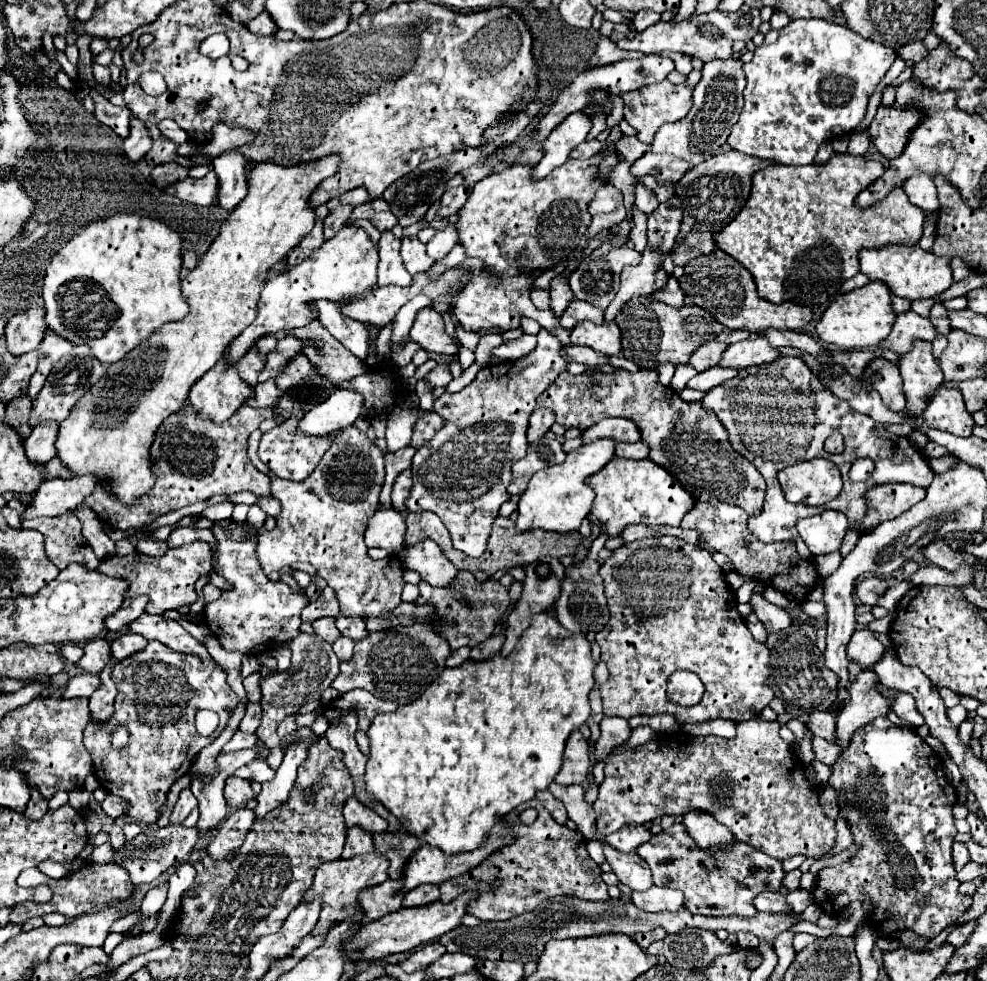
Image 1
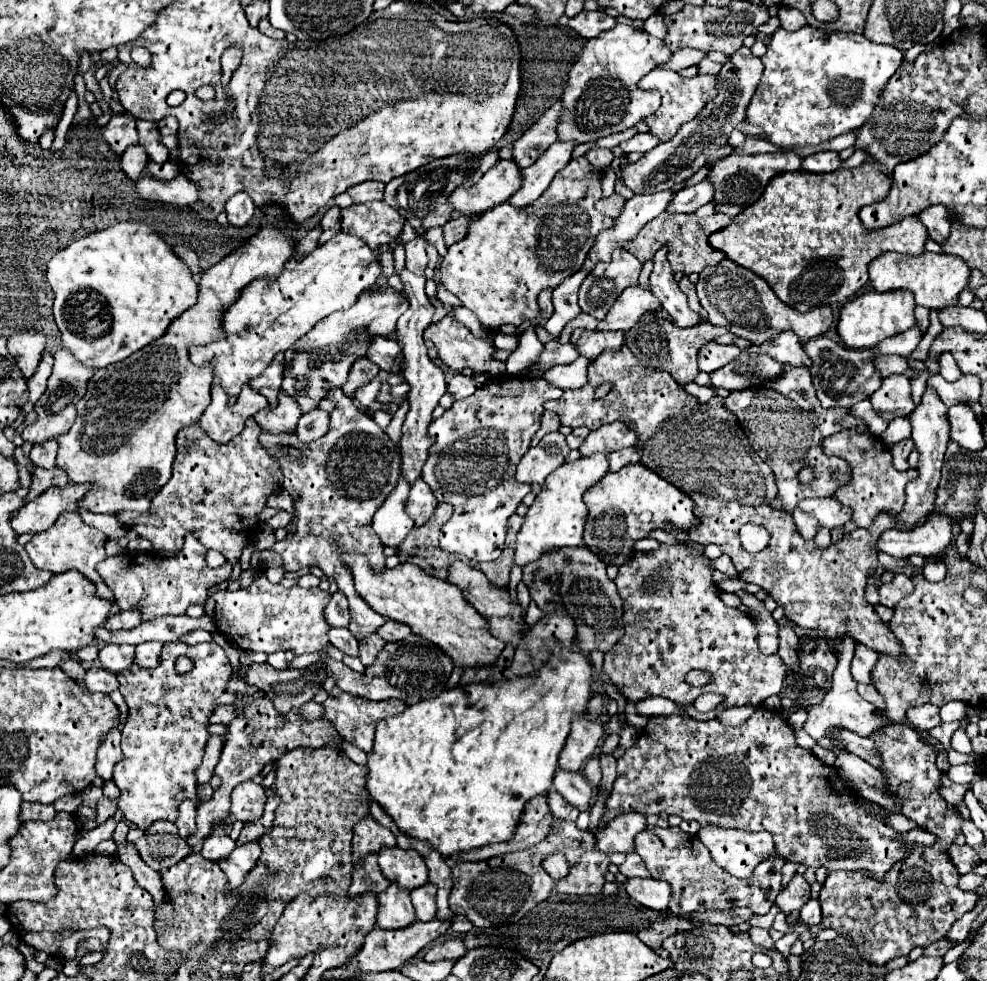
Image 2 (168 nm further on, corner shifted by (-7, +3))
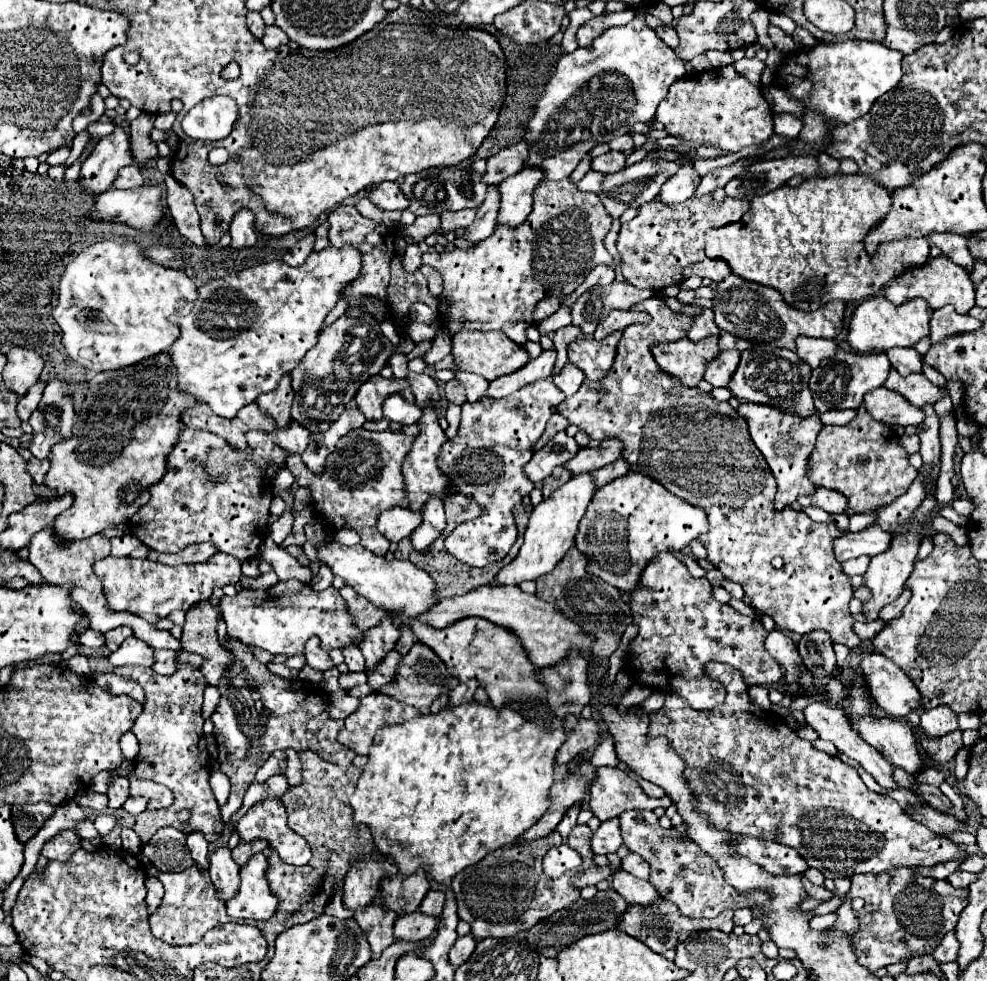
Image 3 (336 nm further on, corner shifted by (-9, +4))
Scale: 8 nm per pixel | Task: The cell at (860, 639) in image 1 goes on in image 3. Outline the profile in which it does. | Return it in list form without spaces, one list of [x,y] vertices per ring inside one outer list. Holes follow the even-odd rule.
[[[864,653],[860,661],[862,677],[870,695],[888,717],[902,719],[920,703],[920,693],[900,667],[880,653]]]

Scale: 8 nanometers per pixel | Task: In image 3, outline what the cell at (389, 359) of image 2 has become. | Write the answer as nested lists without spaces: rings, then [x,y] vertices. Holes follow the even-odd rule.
[[[408,371],[406,381],[410,383],[410,391],[412,391],[412,393],[414,393],[414,397],[416,397],[416,405],[426,403],[428,399],[430,399],[430,401],[434,401],[434,403],[436,403],[436,401],[440,401],[438,385],[436,385],[436,381],[434,381],[430,375]]]

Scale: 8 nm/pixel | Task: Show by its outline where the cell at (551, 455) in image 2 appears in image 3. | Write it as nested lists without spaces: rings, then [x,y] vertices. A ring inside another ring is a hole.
[[[564,431],[556,433],[540,451],[534,451],[532,459],[526,463],[524,473],[530,481],[544,481],[556,465],[566,463],[578,453],[578,443],[574,437],[568,437]]]

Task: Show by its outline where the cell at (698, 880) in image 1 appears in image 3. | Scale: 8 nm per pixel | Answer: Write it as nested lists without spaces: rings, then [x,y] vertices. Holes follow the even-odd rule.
[[[626,811],[620,815],[622,839],[624,845],[638,853],[650,865],[650,883],[660,891],[664,899],[676,903],[680,913],[692,919],[700,917],[716,917],[724,909],[742,909],[750,907],[760,899],[764,903],[764,895],[756,895],[756,891],[748,891],[748,895],[740,895],[740,891],[732,889],[720,867],[710,855],[704,855],[700,847],[688,837],[672,837],[670,829],[660,827],[656,815],[652,811]]]

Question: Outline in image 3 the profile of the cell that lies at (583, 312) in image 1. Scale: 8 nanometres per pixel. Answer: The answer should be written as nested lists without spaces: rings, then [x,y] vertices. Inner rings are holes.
[[[568,325],[568,327],[562,327],[554,333],[552,341],[554,341],[554,349],[558,351],[558,359],[556,359],[556,367],[554,367],[554,373],[558,373],[566,363],[568,363],[568,357],[566,357],[566,345],[580,339],[580,337],[586,337],[580,329]]]

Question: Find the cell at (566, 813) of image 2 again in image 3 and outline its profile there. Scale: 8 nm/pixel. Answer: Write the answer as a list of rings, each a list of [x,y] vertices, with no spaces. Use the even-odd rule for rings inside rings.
[[[580,805],[570,807],[570,809],[566,811],[566,815],[564,815],[564,819],[560,821],[560,825],[556,827],[556,831],[562,835],[562,839],[566,839],[568,833],[572,831],[572,827],[576,825],[576,817],[578,817],[578,813],[580,813]]]

